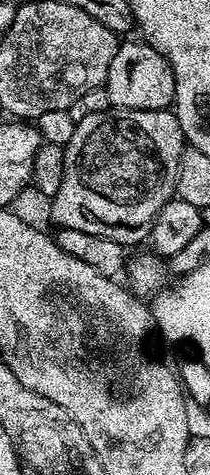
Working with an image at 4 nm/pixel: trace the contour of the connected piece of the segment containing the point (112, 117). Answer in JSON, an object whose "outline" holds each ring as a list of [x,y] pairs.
{"outline":[[[110,107],[107,112],[87,114],[87,118],[77,121],[71,142],[64,145],[63,186],[51,197],[54,225],[109,237],[126,248],[143,242],[153,229],[159,210],[163,210],[168,200],[174,199],[179,162],[186,147],[185,135],[172,111]]]}

